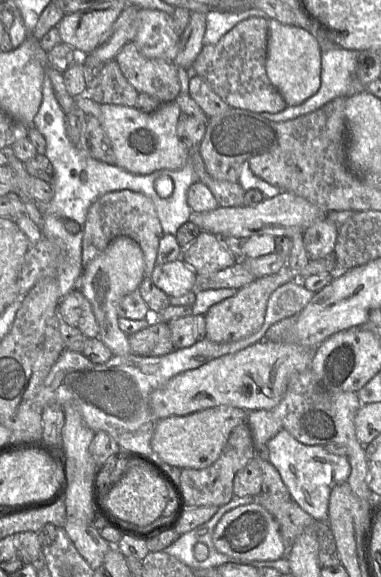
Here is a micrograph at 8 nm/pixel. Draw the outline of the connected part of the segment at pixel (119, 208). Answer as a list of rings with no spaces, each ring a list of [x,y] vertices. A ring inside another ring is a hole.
[[[119,190],[106,193],[99,197],[88,209],[84,235],[82,238],[82,265],[83,272],[85,267],[92,262],[106,247],[117,237],[127,236],[135,240],[141,247],[145,260],[145,277],[150,277],[156,266],[156,258],[158,253],[159,242],[164,233],[157,215],[156,208],[150,198],[142,193],[131,190]]]

